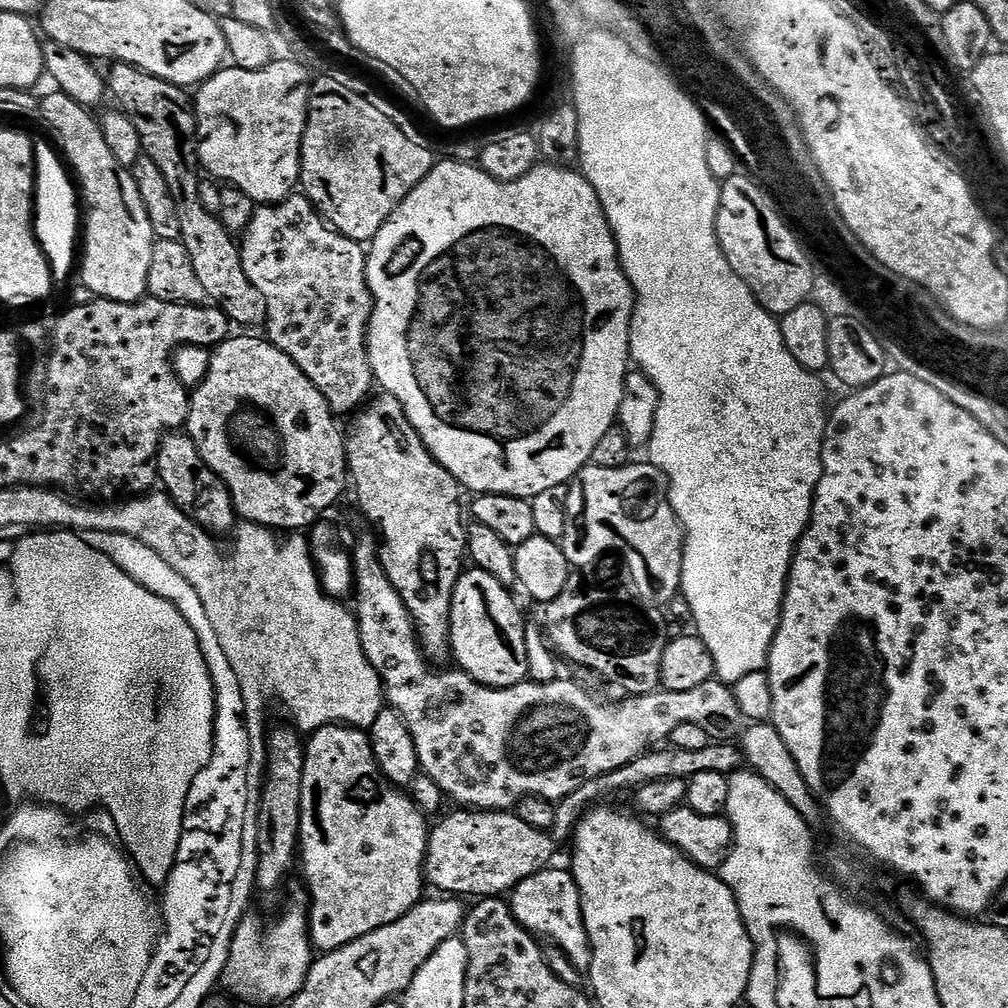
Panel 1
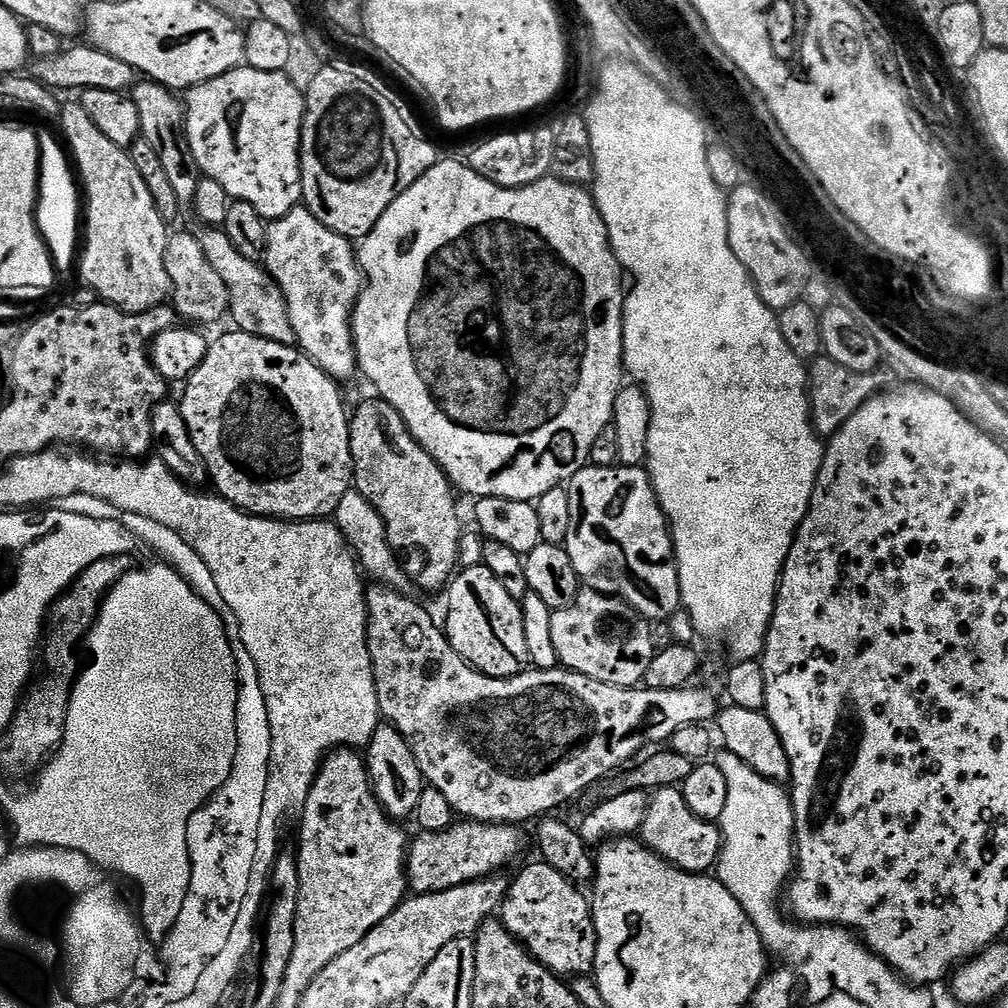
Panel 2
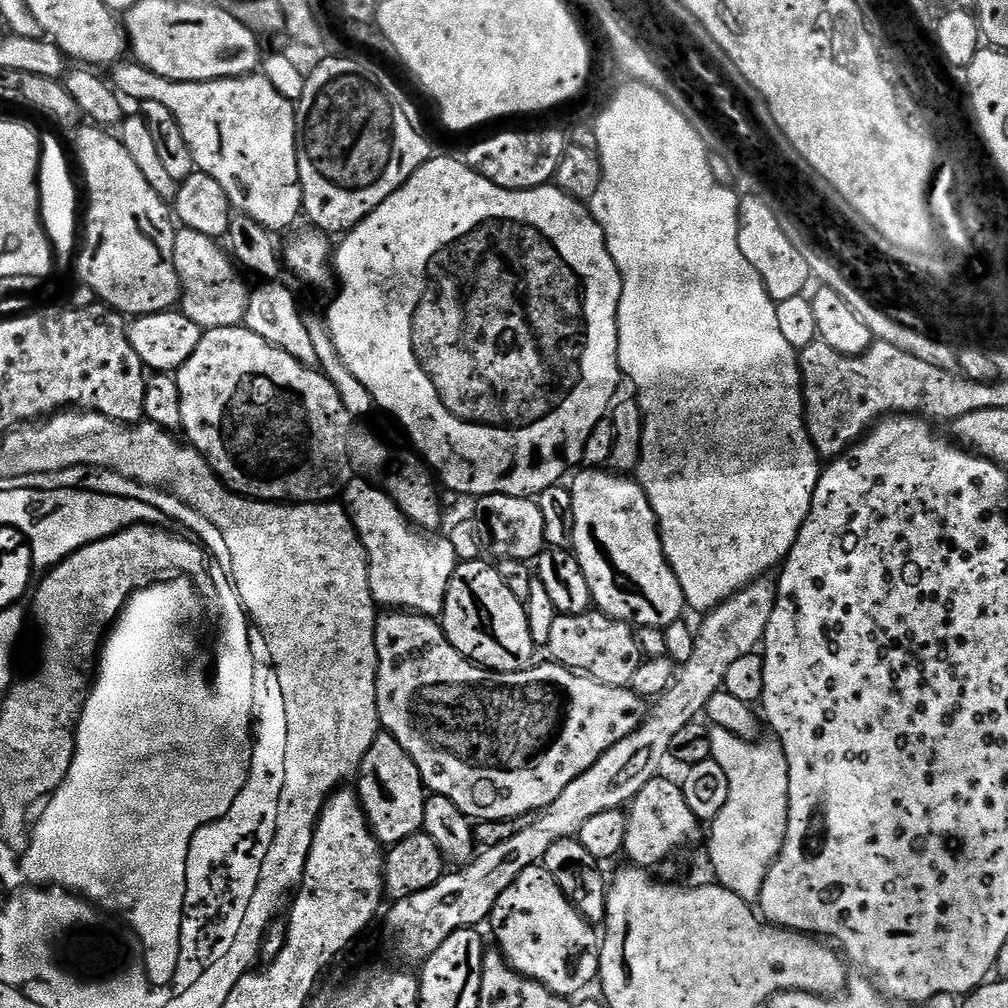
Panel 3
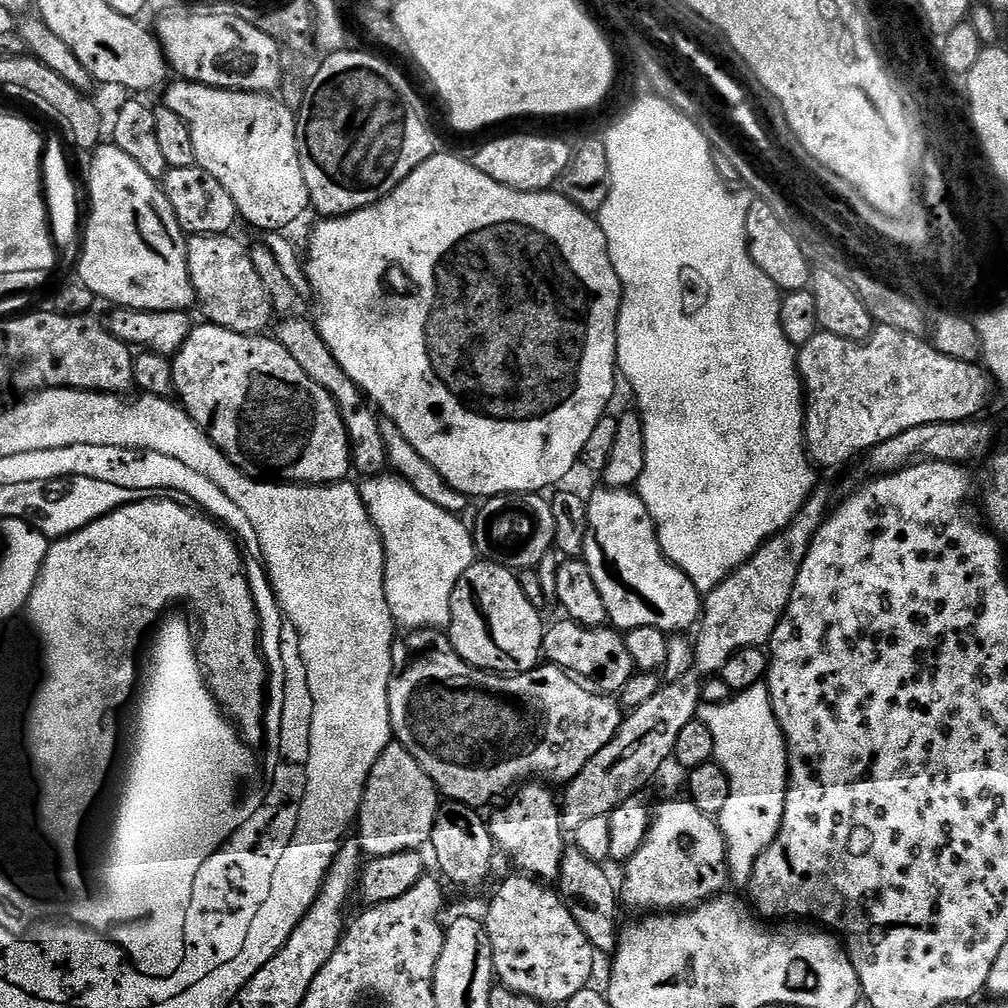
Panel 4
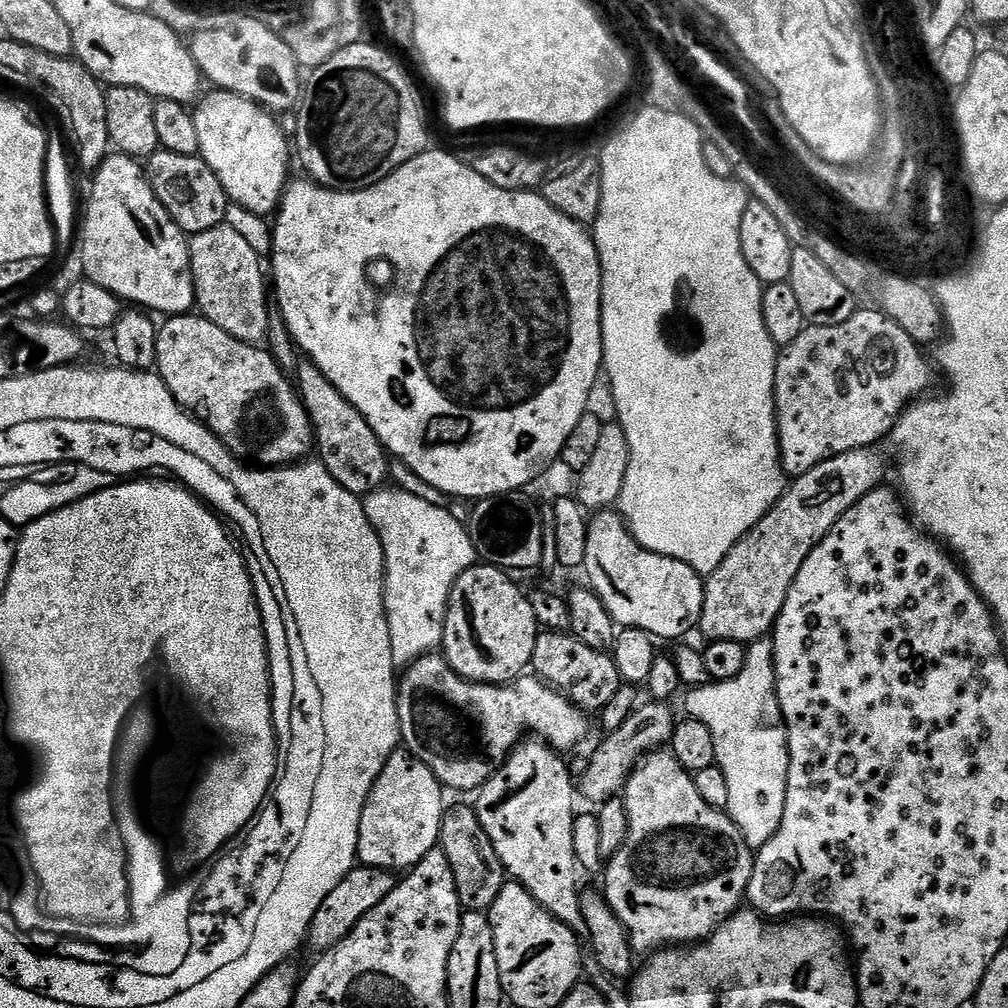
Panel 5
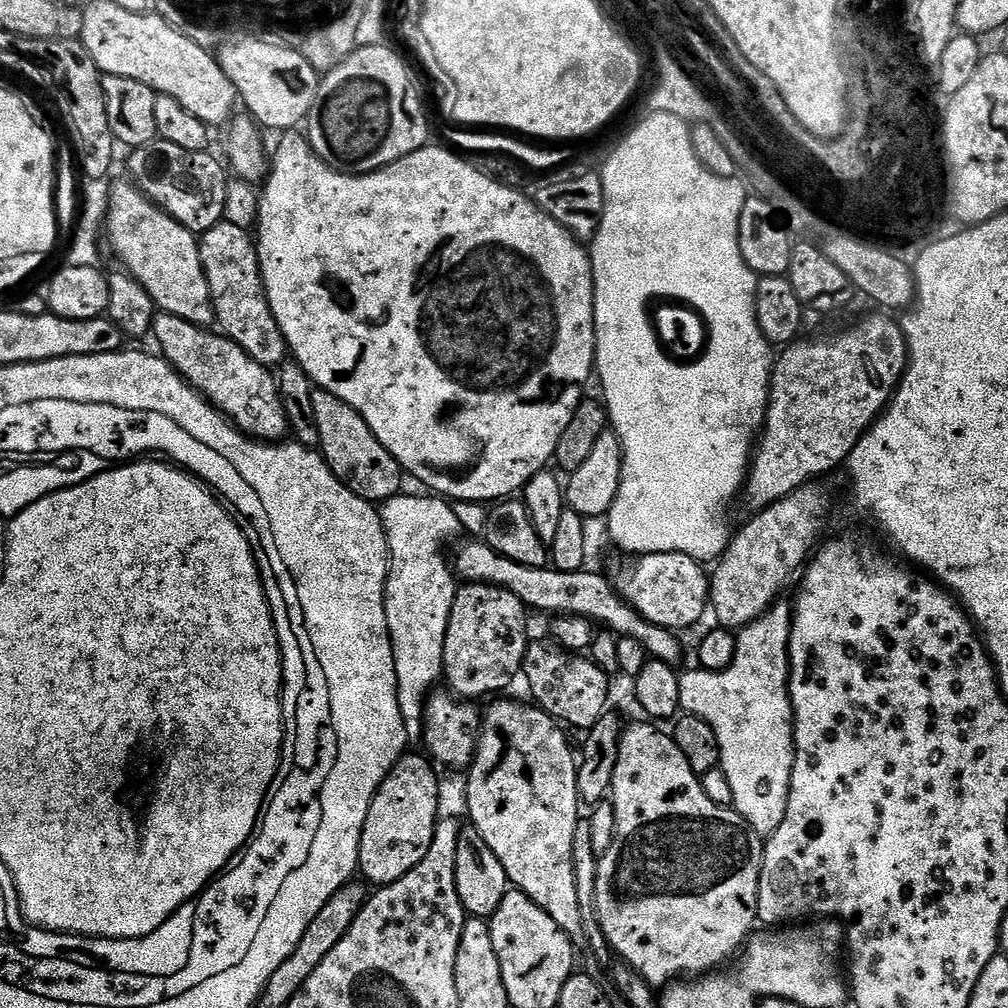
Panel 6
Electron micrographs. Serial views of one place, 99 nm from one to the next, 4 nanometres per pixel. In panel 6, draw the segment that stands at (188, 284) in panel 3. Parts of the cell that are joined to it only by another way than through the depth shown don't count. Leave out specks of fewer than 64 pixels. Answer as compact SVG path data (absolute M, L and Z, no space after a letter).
M223 219L203 232L199 241L202 270L210 286L210 298L216 311L219 331L242 346L242 350L246 350L246 354L250 354L254 362L269 370L279 369L289 359L290 353L282 330L277 326L270 310L253 233Z

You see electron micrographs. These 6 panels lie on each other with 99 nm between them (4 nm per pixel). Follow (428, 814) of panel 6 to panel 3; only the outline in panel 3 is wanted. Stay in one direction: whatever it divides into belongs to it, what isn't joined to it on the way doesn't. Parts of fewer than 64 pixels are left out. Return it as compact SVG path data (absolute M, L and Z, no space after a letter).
M383 730L377 732L370 750L366 750L358 773L358 795L368 827L381 845L393 846L423 829L423 808L426 799L424 780L416 763L402 750L396 739Z

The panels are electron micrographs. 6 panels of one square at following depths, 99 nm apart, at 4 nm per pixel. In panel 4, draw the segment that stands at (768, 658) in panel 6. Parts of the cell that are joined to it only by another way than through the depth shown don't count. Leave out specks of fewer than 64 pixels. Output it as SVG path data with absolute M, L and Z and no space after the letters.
M763 683L737 692L725 704L704 704L699 709L698 718L706 726L710 726L710 734L714 738L714 760L726 770L730 778L730 798L726 807L721 810L718 823L724 841L728 847L728 875L731 883L751 885L754 866L758 858L774 843L780 833L784 817L784 803L788 793L790 773L788 771L788 746L784 743L784 731L776 720L772 699Z

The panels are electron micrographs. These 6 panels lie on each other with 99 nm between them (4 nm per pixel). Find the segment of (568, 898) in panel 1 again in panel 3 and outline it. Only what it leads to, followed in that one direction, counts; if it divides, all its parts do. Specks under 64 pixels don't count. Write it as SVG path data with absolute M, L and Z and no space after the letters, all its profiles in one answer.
M542 866L527 868L506 886L502 898L494 906L490 917L492 936L496 939L495 947L504 955L508 965L515 972L522 973L526 978L546 986L554 994L565 998L579 997L583 988L597 983L600 975L600 945L601 937L597 929L562 894L562 886L550 878L550 874Z

